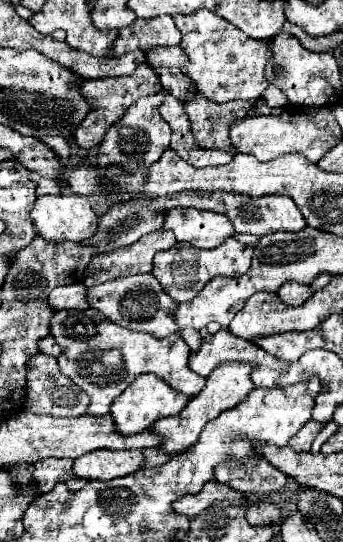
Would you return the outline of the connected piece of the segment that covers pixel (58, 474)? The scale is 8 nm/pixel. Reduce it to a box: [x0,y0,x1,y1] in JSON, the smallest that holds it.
[33,457,85,491]

